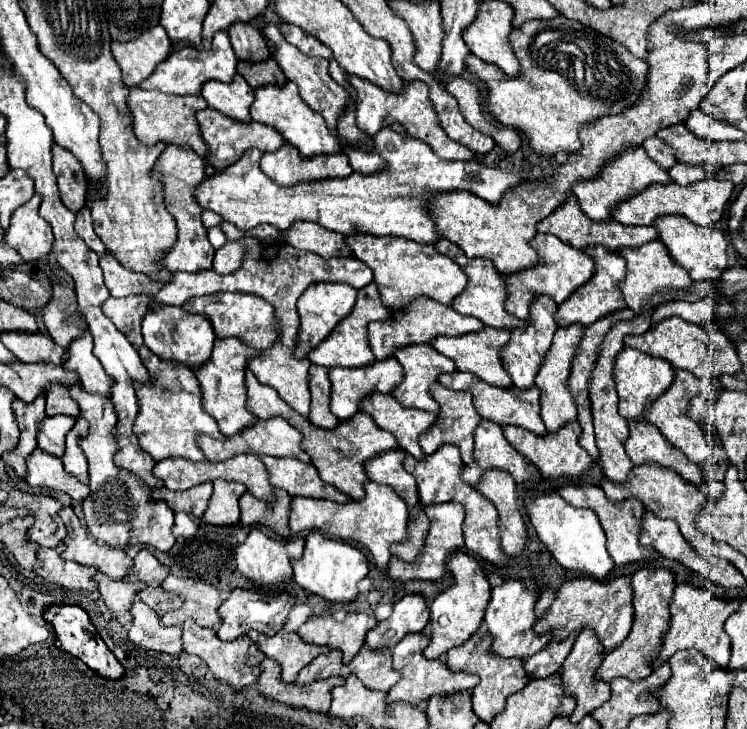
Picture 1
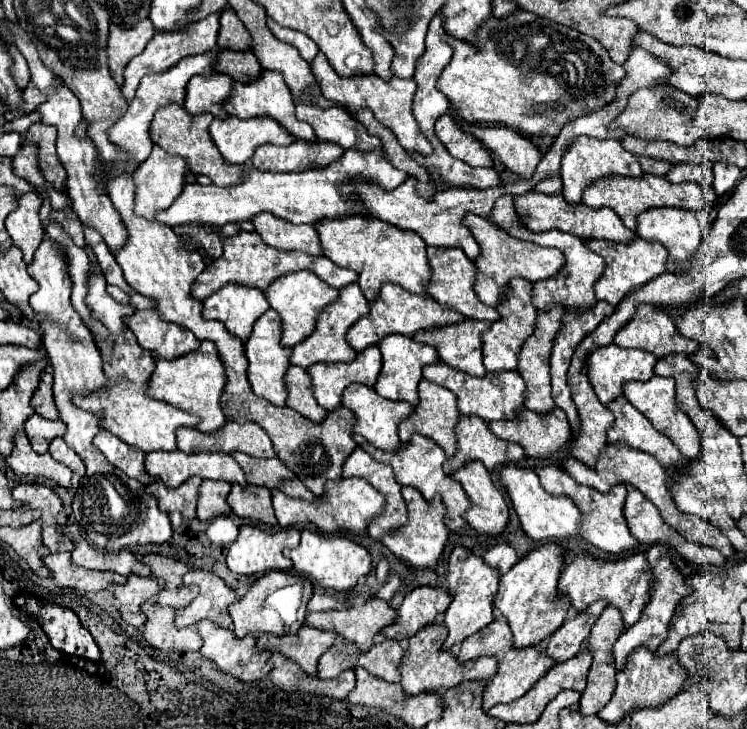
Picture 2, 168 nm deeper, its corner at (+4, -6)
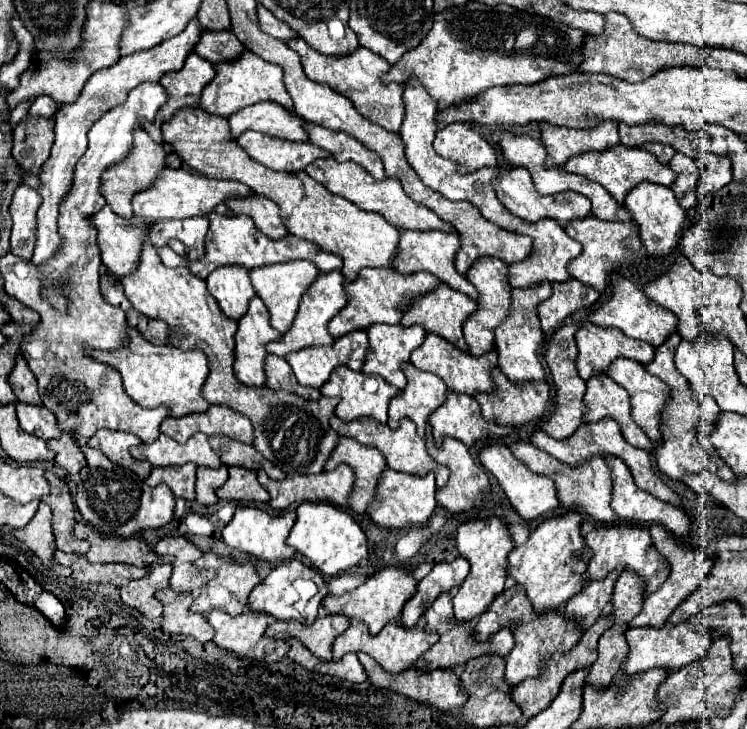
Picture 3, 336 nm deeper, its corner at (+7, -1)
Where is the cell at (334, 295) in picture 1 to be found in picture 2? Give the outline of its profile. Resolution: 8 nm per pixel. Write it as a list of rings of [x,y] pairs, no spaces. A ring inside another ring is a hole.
[[[297,271],[297,273],[289,273],[289,275],[283,275],[283,277],[275,279],[271,283],[271,287],[265,289],[265,297],[267,297],[271,309],[275,309],[281,317],[281,323],[283,323],[281,343],[283,343],[283,347],[293,347],[293,345],[301,343],[305,337],[311,335],[319,311],[325,305],[335,301],[337,289],[329,287],[313,271]]]

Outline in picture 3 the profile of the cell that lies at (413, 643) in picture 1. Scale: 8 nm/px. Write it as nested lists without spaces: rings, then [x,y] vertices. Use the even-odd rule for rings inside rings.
[[[440,594],[432,606],[424,612],[424,630],[428,632],[436,632],[438,634],[438,642],[422,656],[418,658],[416,662],[416,670],[436,670],[436,668],[444,668],[444,670],[450,670],[454,666],[460,666],[460,664],[466,664],[468,660],[472,658],[478,658],[478,656],[484,656],[484,654],[496,654],[496,656],[506,656],[512,646],[514,646],[514,638],[512,638],[512,632],[510,630],[500,630],[498,634],[494,634],[490,640],[486,642],[476,642],[472,638],[472,624],[468,622],[458,622],[454,618],[454,612],[452,612],[452,598],[450,594]]]

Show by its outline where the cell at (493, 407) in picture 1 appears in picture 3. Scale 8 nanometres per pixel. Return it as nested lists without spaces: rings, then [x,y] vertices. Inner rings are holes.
[[[426,334],[424,344],[412,352],[410,362],[418,370],[426,370],[426,372],[440,376],[452,392],[468,394],[468,396],[476,396],[480,392],[484,392],[484,394],[496,392],[496,384],[492,380],[492,370],[498,368],[498,352],[496,350],[484,354],[482,358],[474,358],[472,354],[456,350],[456,346],[450,346],[446,340],[438,338],[436,334]]]

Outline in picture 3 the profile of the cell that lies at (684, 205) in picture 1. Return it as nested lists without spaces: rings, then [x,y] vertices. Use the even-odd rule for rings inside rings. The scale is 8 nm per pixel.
[[[616,146],[614,150],[604,150],[604,152],[588,152],[582,154],[578,158],[570,158],[570,162],[564,166],[564,170],[584,176],[592,182],[598,182],[600,186],[604,186],[612,198],[618,204],[624,204],[626,194],[638,186],[640,182],[654,182],[654,184],[662,184],[666,188],[670,188],[676,180],[676,172],[670,170],[670,166],[660,164],[650,152],[642,150],[642,148],[626,148],[626,146]]]

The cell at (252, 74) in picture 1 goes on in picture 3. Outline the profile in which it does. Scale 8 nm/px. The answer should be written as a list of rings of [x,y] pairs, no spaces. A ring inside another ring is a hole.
[[[222,30],[222,32],[204,32],[200,38],[200,44],[196,44],[196,54],[210,64],[220,64],[220,62],[232,62],[242,56],[244,44],[232,34],[232,30]]]

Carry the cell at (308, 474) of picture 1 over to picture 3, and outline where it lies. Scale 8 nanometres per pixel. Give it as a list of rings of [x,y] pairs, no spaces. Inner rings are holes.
[[[212,436],[210,444],[226,466],[240,466],[240,468],[248,468],[248,470],[262,468],[272,480],[286,478],[286,474],[280,468],[276,468],[272,462],[268,462],[254,446],[240,444],[228,436]]]

